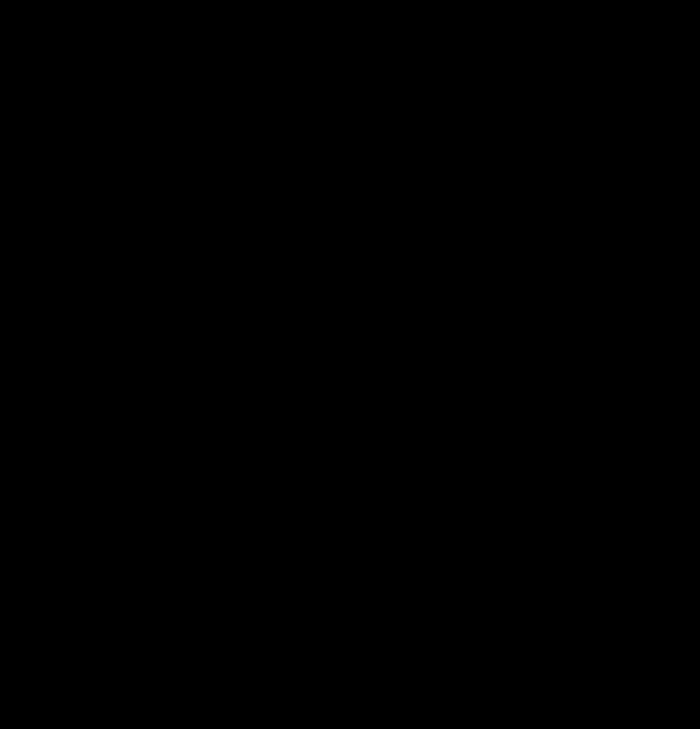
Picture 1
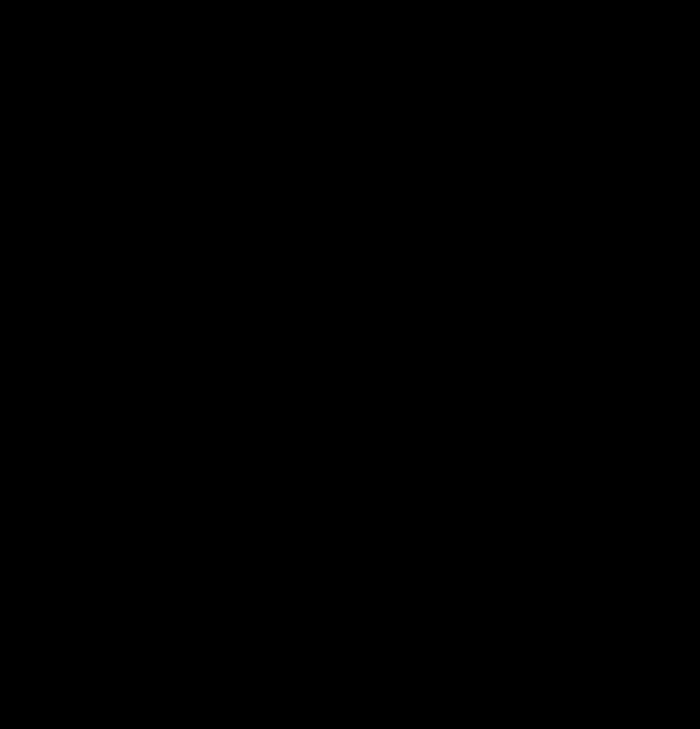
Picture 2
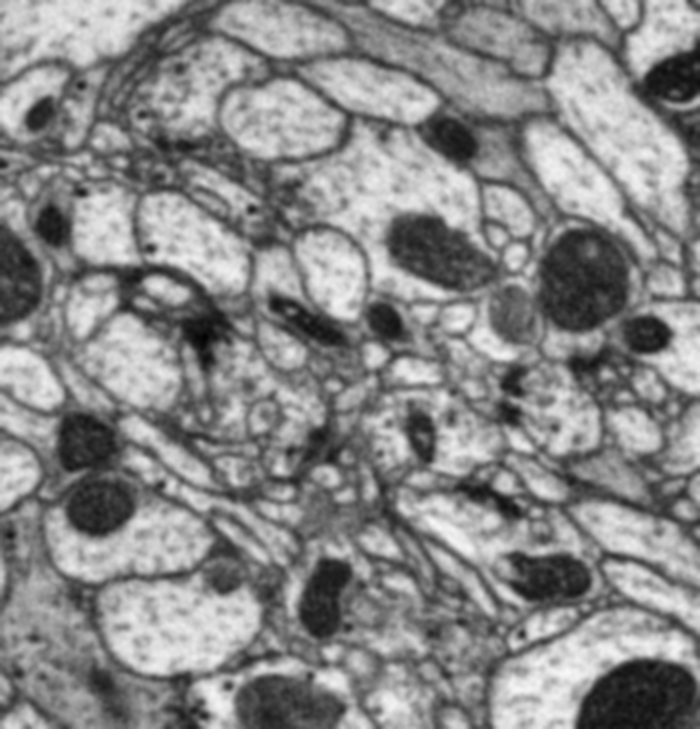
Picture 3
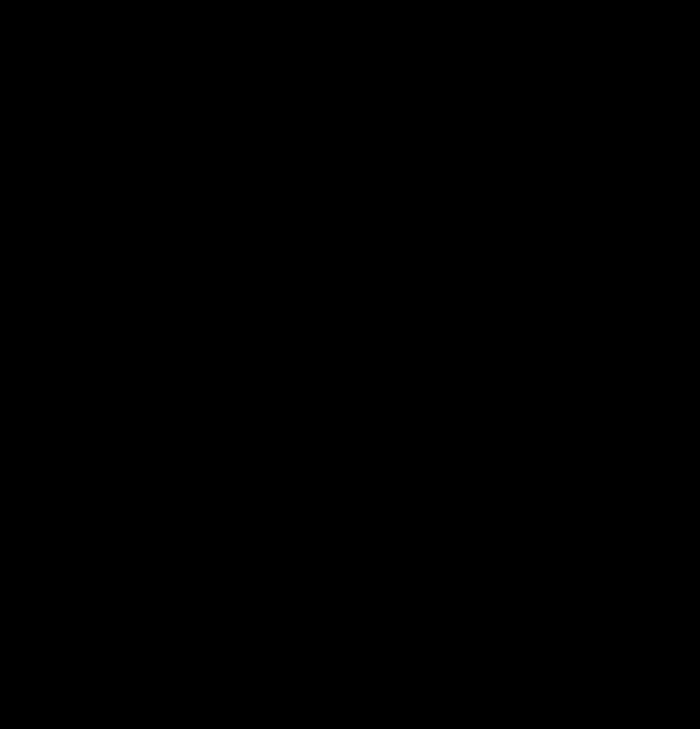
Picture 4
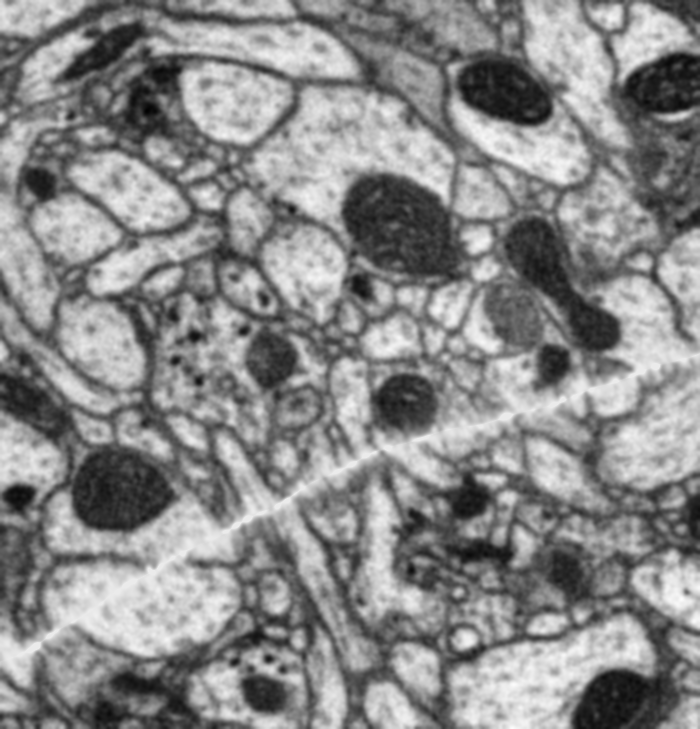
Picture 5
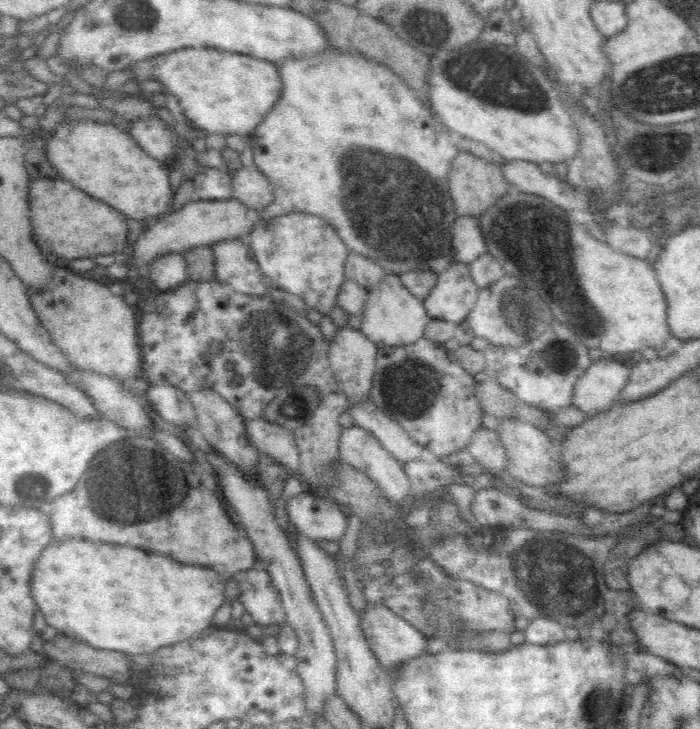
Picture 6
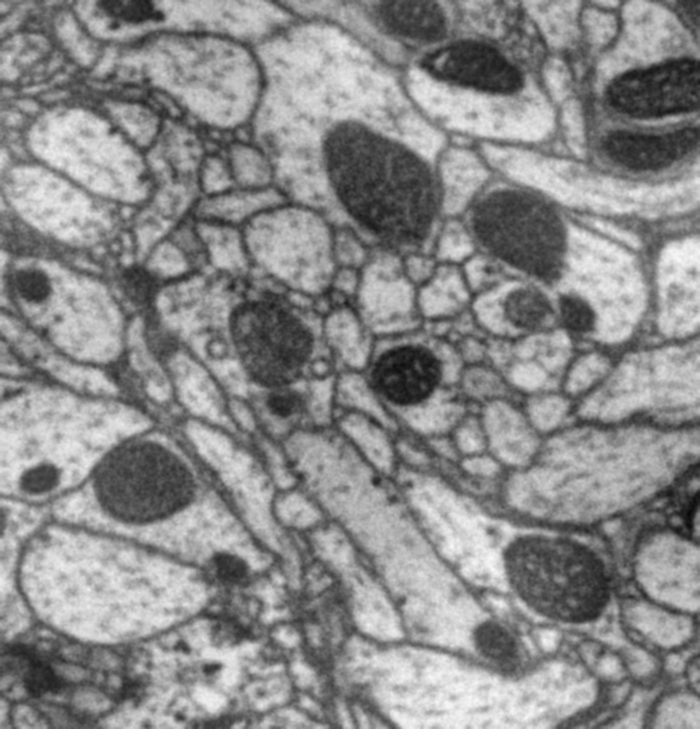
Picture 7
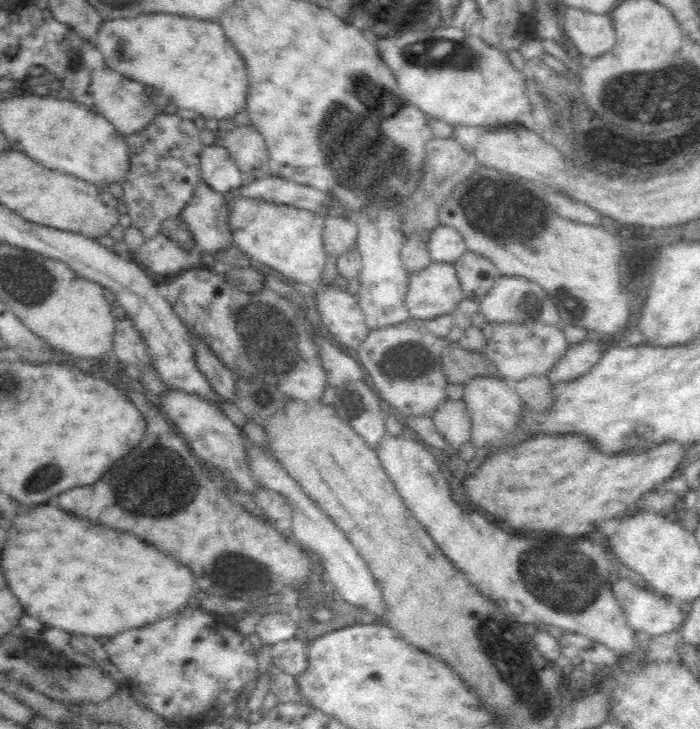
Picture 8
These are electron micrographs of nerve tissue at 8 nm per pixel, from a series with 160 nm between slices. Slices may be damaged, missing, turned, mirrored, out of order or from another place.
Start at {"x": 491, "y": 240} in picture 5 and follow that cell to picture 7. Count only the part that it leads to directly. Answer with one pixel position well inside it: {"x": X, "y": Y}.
{"x": 454, "y": 246}

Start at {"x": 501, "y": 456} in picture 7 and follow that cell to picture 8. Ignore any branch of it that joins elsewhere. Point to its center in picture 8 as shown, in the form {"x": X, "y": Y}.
{"x": 496, "y": 409}

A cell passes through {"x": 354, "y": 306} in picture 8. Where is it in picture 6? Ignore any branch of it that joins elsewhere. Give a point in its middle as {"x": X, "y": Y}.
{"x": 353, "y": 357}

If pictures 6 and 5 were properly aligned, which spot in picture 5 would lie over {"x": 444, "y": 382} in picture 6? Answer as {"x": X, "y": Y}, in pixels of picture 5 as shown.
{"x": 438, "y": 385}

